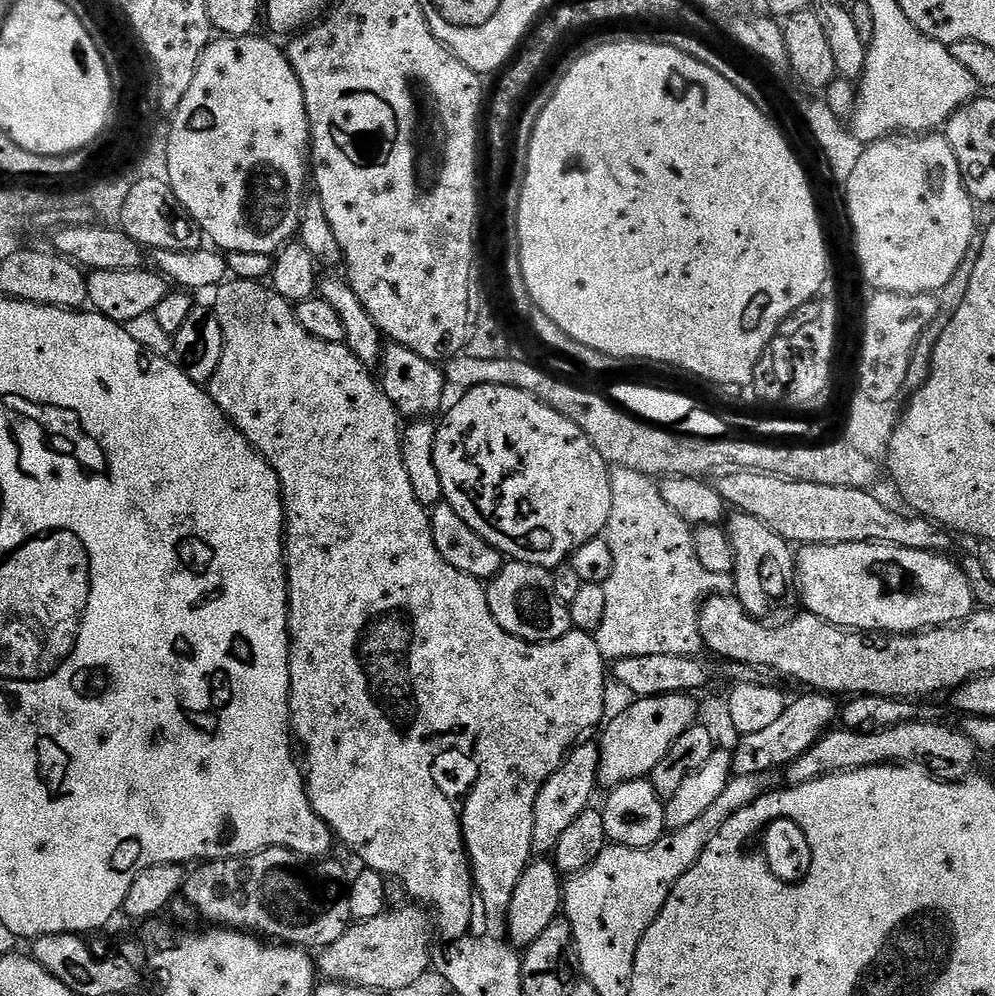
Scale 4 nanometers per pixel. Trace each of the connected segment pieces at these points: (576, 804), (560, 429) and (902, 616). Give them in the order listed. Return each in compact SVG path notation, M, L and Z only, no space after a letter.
M581 742L569 752L568 757L550 774L548 781L538 794L538 802L534 802L534 834L532 850L536 854L550 854L555 850L558 838L593 803L592 795L598 792L598 770L600 769L599 743Z
M478 386L469 388L463 393L464 396L448 413L443 413L444 421L439 421L436 429L436 445L434 446L434 466L438 466L438 478L442 478L442 490L444 500L490 546L494 546L499 552L504 553L505 557L512 560L521 560L527 564L537 564L546 569L553 569L558 564L563 564L571 557L578 546L586 542L597 539L607 529L608 519L610 518L610 465L604 461L602 454L594 450L590 438L570 422L558 410L546 406L538 398L526 394L526 390L514 390L514 386Z
M805 544L796 552L798 596L801 601L804 599L803 607L818 618L839 628L855 630L861 634L911 634L927 632L929 628L946 628L949 624L958 624L962 620L967 620L977 607L976 596L972 593L968 576L963 567L959 563L955 564L950 557L951 555L948 554L899 548L893 544Z

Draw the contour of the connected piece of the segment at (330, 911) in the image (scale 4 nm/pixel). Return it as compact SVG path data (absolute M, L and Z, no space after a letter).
M267 848L266 850L255 852L249 856L231 856L225 860L210 860L193 867L191 869L193 872L189 871L187 875L185 875L182 900L185 900L190 907L197 908L206 919L212 920L208 922L211 922L213 925L223 926L238 932L255 934L260 938L271 938L273 941L283 942L288 946L295 946L305 950L319 950L330 946L334 942L338 942L338 938L342 938L342 934L346 934L346 930L353 923L352 915L350 914L350 894L348 893L350 876L349 873L344 873L344 868L338 861L332 859L333 858L320 858L313 862L311 859L300 856L288 848Z

